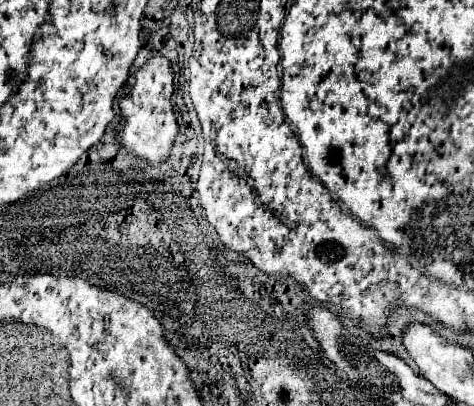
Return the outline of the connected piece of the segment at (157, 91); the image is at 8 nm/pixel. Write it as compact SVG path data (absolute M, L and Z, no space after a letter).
M155 55L155 57L151 57L151 59L149 59L149 61L147 61L147 63L145 63L145 65L143 65L143 67L141 67L141 69L139 69L139 71L137 71L137 73L135 73L135 85L133 85L133 87L131 87L131 89L124 89L125 91L120 91L121 92L121 96L120 99L116 99L115 100L121 100L121 103L118 103L118 110L120 110L119 108L121 108L121 113L123 113L123 117L121 117L121 120L118 121L118 125L117 127L117 137L119 137L119 141L123 141L123 147L125 147L125 149L129 149L129 151L131 151L131 153L135 153L135 155L139 155L139 157L145 157L145 159L147 159L147 161L151 161L151 163L159 163L159 161L163 161L163 159L165 159L165 157L169 157L169 151L171 151L171 143L173 143L173 139L175 139L175 135L177 135L177 121L175 121L175 115L173 115L173 107L171 107L171 93L173 93L173 71L171 71L171 65L169 65L169 61L167 61L167 59L165 59L165 57L161 57L161 55Z

